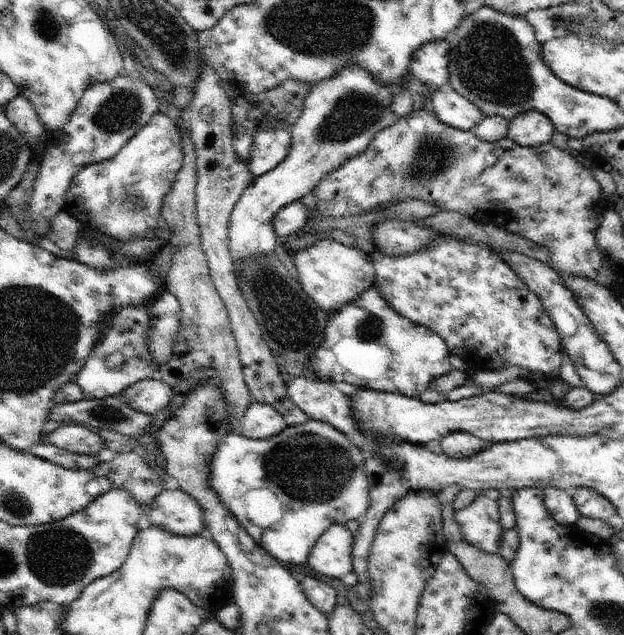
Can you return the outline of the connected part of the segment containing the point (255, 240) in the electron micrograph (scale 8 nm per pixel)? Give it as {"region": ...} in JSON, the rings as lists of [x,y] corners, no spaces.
{"region":[[[349,64],[347,68],[335,72],[333,78],[313,84],[303,102],[303,114],[290,130],[293,142],[289,154],[274,170],[253,178],[230,215],[229,252],[237,284],[241,282],[239,264],[243,264],[243,260],[251,260],[251,256],[275,254],[275,214],[313,192],[327,174],[335,172],[335,168],[343,166],[343,162],[363,154],[379,132],[399,120],[400,117],[393,114],[390,108],[394,95],[394,88],[389,84],[383,88],[371,72],[359,68],[357,64]]]}

